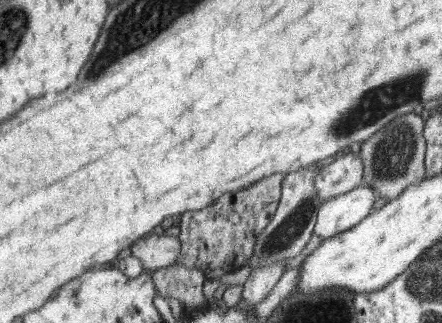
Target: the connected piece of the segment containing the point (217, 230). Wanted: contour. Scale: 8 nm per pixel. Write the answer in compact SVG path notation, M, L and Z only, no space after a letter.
M274 174L252 184L245 190L224 194L216 204L200 212L185 212L181 217L178 262L200 269L208 279L220 280L236 272L254 256L256 244L272 223L283 196L284 174Z

